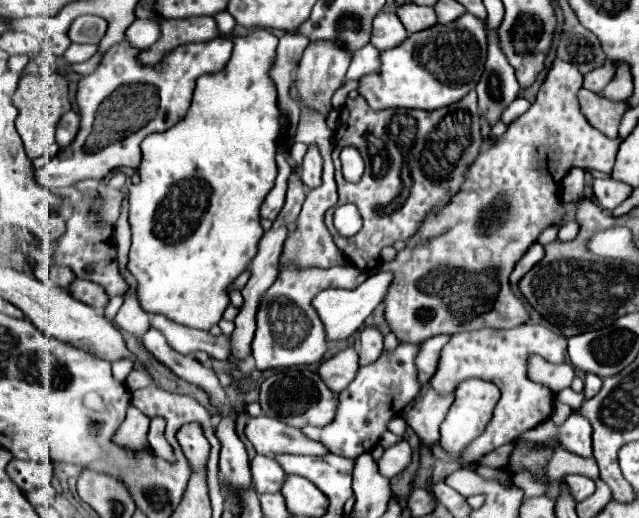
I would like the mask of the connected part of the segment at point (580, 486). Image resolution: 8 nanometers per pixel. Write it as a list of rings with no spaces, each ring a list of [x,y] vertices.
[[[564,475],[562,481],[568,485],[568,491],[574,497],[574,501],[584,501],[596,489],[594,481],[588,479],[588,477],[584,477],[584,475]]]

